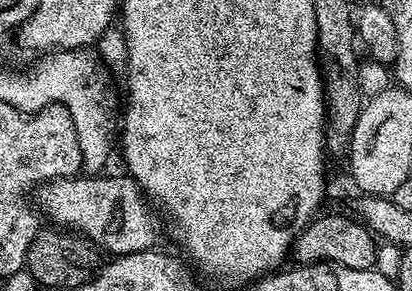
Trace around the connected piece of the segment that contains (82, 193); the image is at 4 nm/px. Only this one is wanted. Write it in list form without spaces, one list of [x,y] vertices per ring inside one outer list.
[[[105,176],[50,178],[36,191],[35,202],[36,198],[38,202],[36,205],[49,213],[49,218],[53,221],[50,223],[79,232],[81,237],[88,238],[94,247],[102,251],[105,249],[109,256],[154,249],[161,238],[163,218],[151,205],[150,199],[145,197],[145,191],[138,186],[135,179],[128,176],[101,177]]]

